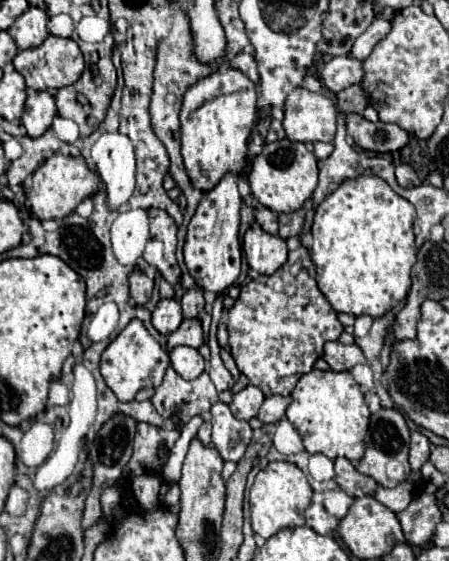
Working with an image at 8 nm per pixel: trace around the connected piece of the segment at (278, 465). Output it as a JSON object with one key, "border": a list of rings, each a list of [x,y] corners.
{"border":[[[272,461],[256,475],[248,501],[250,501],[252,529],[264,539],[268,539],[280,529],[304,525],[304,511],[312,501],[312,487],[308,485],[308,477],[294,463]]]}

